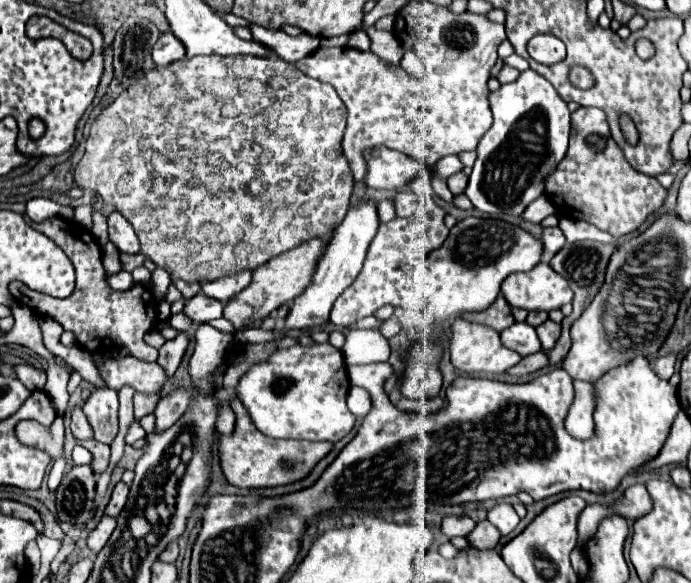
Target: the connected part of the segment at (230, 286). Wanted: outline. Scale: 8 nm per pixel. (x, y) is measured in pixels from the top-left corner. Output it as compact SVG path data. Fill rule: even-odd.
M240 272L238 276L222 276L220 280L204 282L202 292L220 302L228 302L236 292L242 292L252 278L252 272Z

